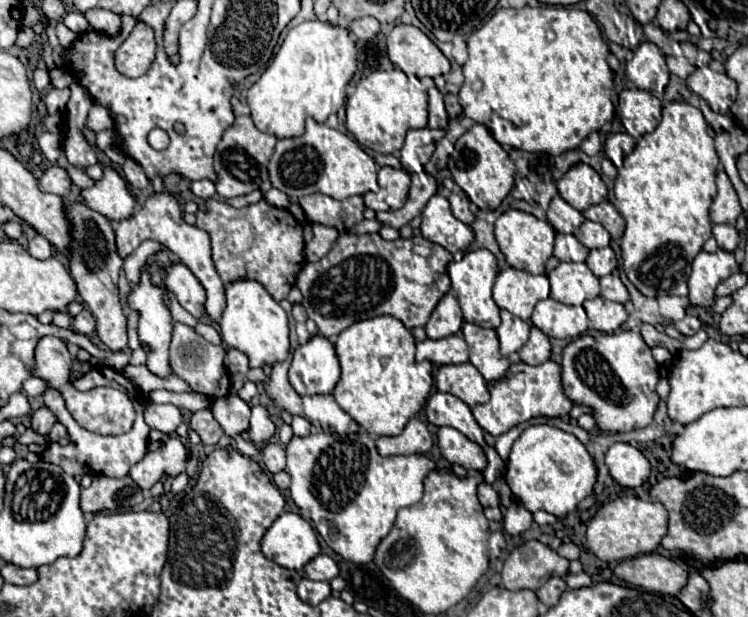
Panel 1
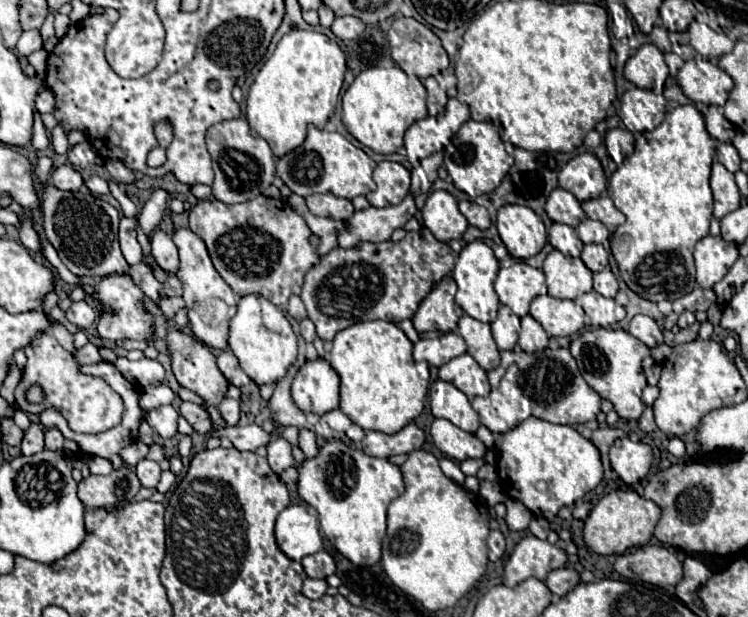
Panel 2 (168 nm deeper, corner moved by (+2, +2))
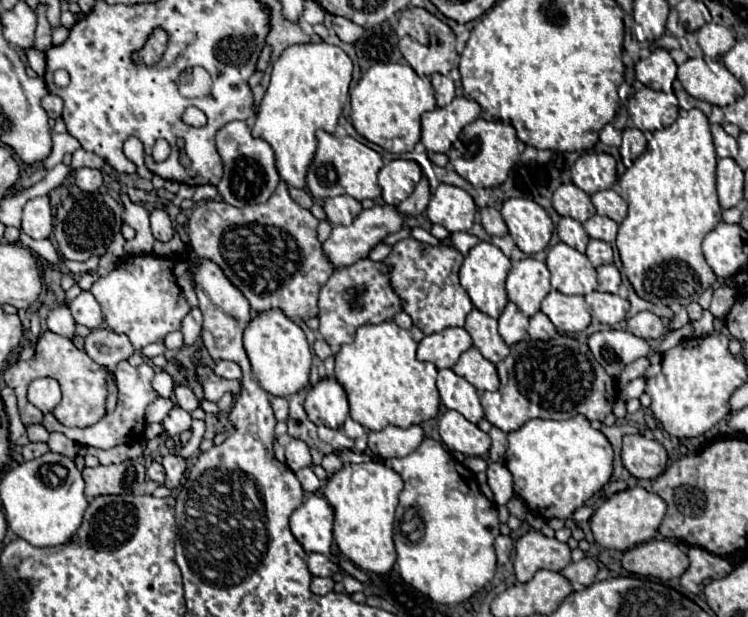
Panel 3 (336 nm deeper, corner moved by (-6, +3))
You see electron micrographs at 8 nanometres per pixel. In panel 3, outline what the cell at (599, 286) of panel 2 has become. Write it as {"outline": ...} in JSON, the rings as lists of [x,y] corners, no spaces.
{"outline":[[[607,264],[607,266],[599,266],[597,268],[599,274],[599,292],[609,292],[609,294],[617,294],[619,284],[621,284],[621,274],[615,268],[615,264]]]}

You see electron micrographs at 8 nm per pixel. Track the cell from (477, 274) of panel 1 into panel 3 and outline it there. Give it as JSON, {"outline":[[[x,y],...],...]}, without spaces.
{"outline":[[[479,242],[479,244],[475,244],[469,250],[469,254],[467,254],[467,258],[465,258],[463,266],[461,266],[461,272],[459,272],[461,286],[469,294],[473,306],[477,310],[481,310],[483,314],[491,316],[491,318],[499,318],[501,312],[503,312],[503,308],[505,308],[505,304],[507,304],[505,276],[507,276],[509,268],[511,268],[509,258],[497,246],[493,246],[491,242]]]}

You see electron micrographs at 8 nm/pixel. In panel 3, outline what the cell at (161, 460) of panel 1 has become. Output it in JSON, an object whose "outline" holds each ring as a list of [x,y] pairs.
{"outline":[[[149,462],[147,464],[147,478],[157,482],[157,484],[163,484],[165,482],[165,468],[159,464],[159,462]]]}

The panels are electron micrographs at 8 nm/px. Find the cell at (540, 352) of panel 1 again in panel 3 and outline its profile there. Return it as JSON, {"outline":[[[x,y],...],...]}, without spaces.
{"outline":[[[537,312],[535,316],[529,318],[529,328],[527,328],[529,336],[533,340],[551,340],[555,338],[557,330],[553,326],[553,322],[543,314],[543,312]]]}

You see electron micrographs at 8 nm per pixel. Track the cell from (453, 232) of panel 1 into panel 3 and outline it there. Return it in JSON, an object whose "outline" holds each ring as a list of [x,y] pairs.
{"outline":[[[439,184],[427,206],[427,218],[431,224],[441,224],[451,234],[471,230],[475,212],[477,208],[473,198],[465,190],[449,184]]]}

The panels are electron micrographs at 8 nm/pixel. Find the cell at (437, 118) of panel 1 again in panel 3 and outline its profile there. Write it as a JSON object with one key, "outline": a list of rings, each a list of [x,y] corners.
{"outline":[[[433,74],[431,76],[433,88],[435,88],[435,98],[437,98],[437,106],[443,108],[447,104],[451,104],[451,100],[455,98],[455,86],[453,80],[449,76],[443,74]]]}

